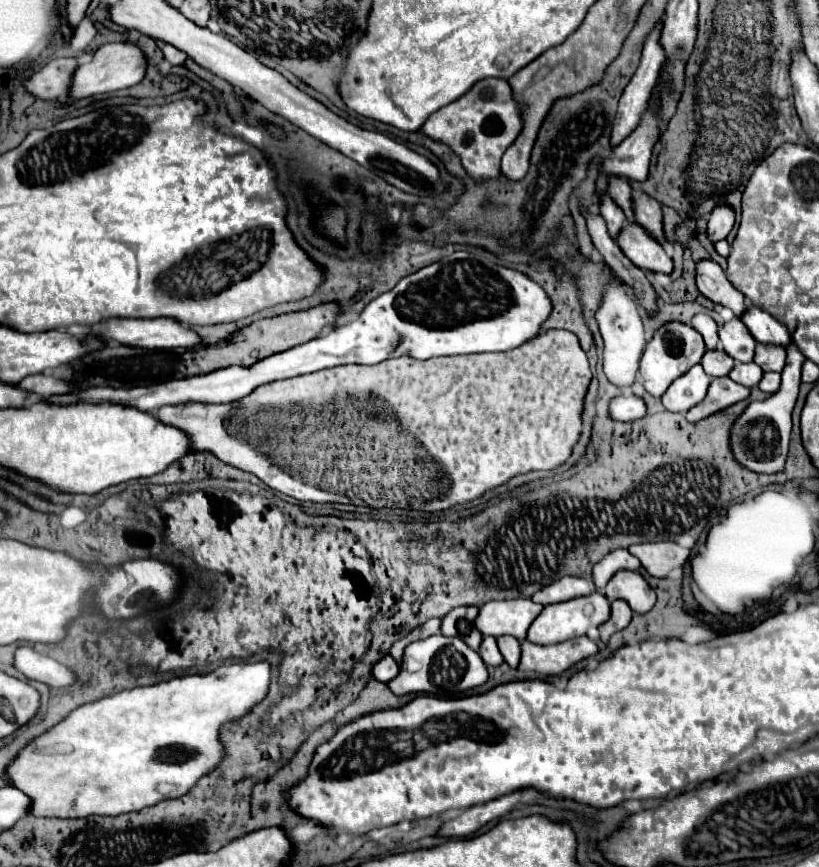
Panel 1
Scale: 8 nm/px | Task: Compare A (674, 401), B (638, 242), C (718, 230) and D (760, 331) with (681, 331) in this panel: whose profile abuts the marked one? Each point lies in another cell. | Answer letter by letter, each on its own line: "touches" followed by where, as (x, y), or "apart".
A: touches (678, 377)
B: apart
C: apart
D: apart

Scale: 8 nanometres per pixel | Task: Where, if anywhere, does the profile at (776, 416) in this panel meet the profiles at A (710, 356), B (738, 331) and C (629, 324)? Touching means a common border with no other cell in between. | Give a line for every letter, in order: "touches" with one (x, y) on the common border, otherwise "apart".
A: apart
B: apart
C: apart

